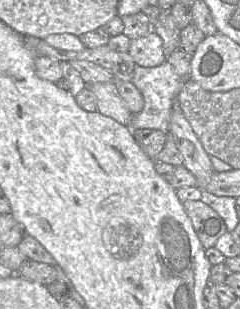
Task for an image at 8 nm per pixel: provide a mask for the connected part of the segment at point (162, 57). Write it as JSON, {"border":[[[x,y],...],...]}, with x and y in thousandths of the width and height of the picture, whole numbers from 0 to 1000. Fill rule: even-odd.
{"border":[[[638,100],[546,126],[533,172],[558,201],[592,217],[650,217],[696,194],[671,120]]]}

